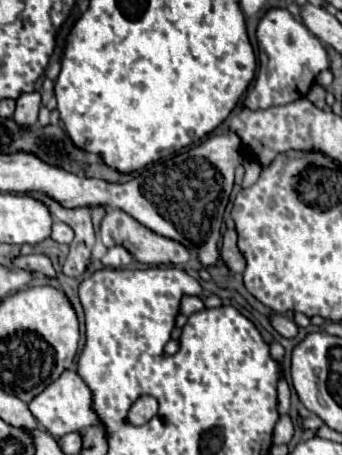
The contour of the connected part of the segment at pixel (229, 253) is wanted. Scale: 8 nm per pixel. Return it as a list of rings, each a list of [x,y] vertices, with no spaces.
[[[227,230],[227,232],[223,234],[221,258],[223,258],[225,266],[227,266],[233,274],[243,274],[243,270],[245,270],[245,258],[241,256],[241,252],[239,252],[239,248],[237,248],[237,232],[235,232],[235,230]]]

